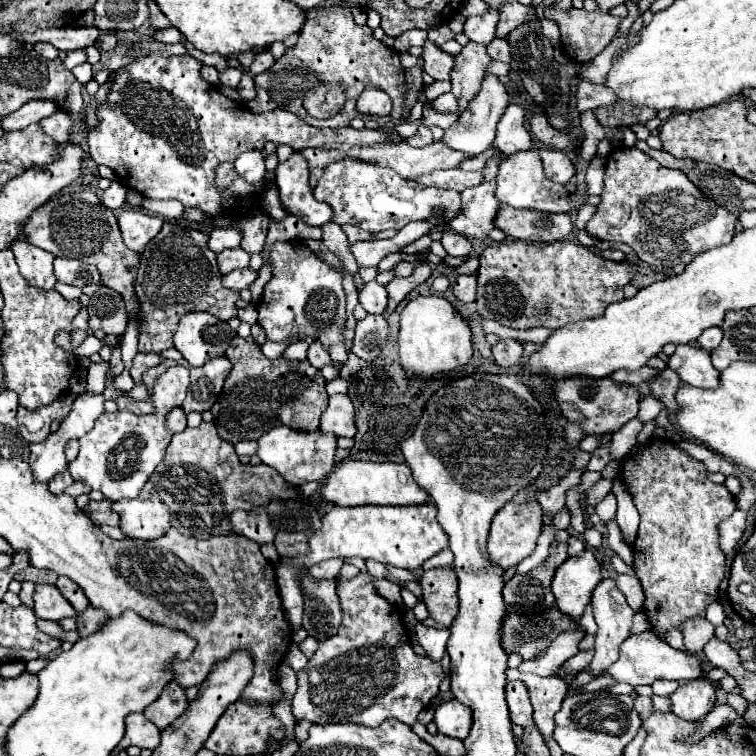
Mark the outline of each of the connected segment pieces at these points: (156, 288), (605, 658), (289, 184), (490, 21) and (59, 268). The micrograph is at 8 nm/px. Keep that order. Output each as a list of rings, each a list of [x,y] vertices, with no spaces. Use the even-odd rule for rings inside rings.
[[[164,222],[160,234],[154,236],[146,244],[142,258],[140,258],[140,270],[138,270],[138,280],[136,280],[136,296],[140,300],[142,316],[144,316],[142,318],[144,326],[142,326],[140,340],[138,340],[140,352],[160,352],[160,350],[172,348],[176,324],[188,312],[208,312],[216,316],[218,320],[230,320],[232,316],[236,316],[238,292],[222,286],[222,274],[216,266],[216,254],[206,246],[206,242],[208,242],[208,236],[204,232]]]
[[[608,578],[596,586],[596,590],[592,594],[592,606],[594,606],[594,618],[598,624],[598,632],[596,632],[596,654],[590,662],[590,672],[594,676],[602,676],[606,672],[606,668],[610,668],[610,664],[614,664],[620,658],[620,644],[630,636],[634,610],[626,604],[624,594],[618,590],[618,586],[612,578]]]
[[[294,152],[286,162],[278,164],[276,184],[280,188],[280,200],[290,214],[300,216],[308,226],[332,222],[332,208],[308,192],[308,162],[302,154]]]
[[[490,8],[484,16],[472,16],[464,24],[464,34],[472,42],[488,46],[494,40],[494,30],[496,30],[498,18],[500,16],[498,16],[498,12],[494,8]]]
[[[56,258],[54,260],[54,274],[58,282],[72,284],[72,286],[86,286],[86,284],[98,284],[100,274],[94,266],[88,266],[80,260],[70,260],[70,258]]]

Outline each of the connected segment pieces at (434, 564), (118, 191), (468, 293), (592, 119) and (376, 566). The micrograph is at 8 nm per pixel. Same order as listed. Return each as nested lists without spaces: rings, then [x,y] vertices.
[[[449,547],[444,548],[441,552],[433,556],[422,565],[422,569],[424,571],[444,567],[444,566],[452,566],[454,561],[454,555],[449,549]]]
[[[112,182],[112,186],[102,194],[102,204],[110,210],[122,208],[124,200],[126,200],[126,188],[122,188],[118,182]]]
[[[460,274],[452,286],[454,296],[466,304],[476,300],[476,274]]]
[[[592,110],[582,112],[580,120],[582,120],[584,134],[586,134],[586,140],[582,144],[582,158],[584,160],[592,160],[592,156],[596,154],[598,144],[606,138],[606,134],[604,134],[604,128],[600,126],[600,122],[596,120],[596,114]]]
[[[366,560],[367,572],[378,579],[387,579],[388,571],[385,565],[374,560]]]

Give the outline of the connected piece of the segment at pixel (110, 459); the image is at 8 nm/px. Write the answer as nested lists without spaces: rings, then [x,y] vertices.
[[[172,366],[156,378],[156,410],[152,414],[136,416],[120,410],[112,414],[104,412],[100,420],[96,420],[94,428],[78,440],[80,454],[68,464],[72,478],[88,484],[92,490],[102,492],[112,502],[120,498],[136,498],[148,476],[166,454],[166,448],[174,436],[174,432],[166,428],[166,416],[172,408],[178,408],[184,402],[188,384],[188,368]]]

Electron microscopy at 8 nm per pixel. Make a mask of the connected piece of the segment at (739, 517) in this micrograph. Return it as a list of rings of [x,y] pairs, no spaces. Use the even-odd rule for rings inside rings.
[[[736,510],[730,518],[726,518],[718,526],[718,534],[720,534],[718,544],[720,544],[720,550],[726,556],[734,554],[734,548],[740,542],[742,534],[744,534],[744,528],[746,528],[746,512],[742,512],[742,510]]]

